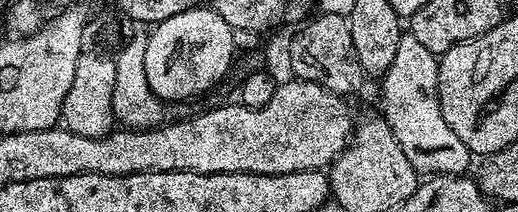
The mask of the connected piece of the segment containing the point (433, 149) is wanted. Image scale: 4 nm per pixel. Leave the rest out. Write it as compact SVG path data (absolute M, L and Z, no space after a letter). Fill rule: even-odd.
M405 33L399 41L395 61L391 61L391 69L387 69L380 80L380 114L395 133L395 141L399 141L403 153L407 153L407 161L425 177L463 175L470 170L471 152L443 119L437 92L438 62L438 56L433 55L431 49L426 49L412 33Z

